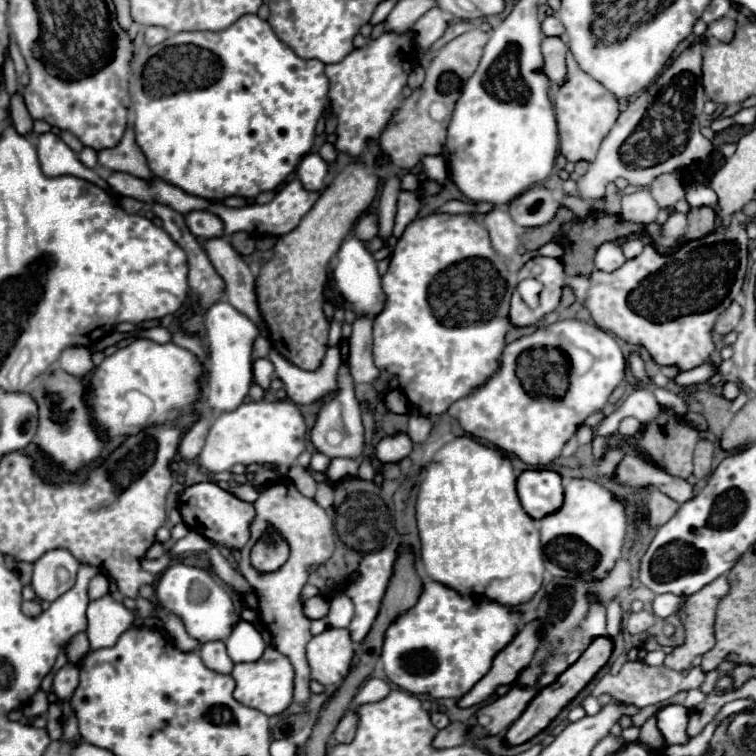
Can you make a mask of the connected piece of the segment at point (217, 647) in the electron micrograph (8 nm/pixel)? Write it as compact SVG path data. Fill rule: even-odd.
M207 642L199 648L199 656L203 660L203 664L217 672L217 674L231 674L233 670L233 660L229 658L227 654L227 648L225 648L225 642Z

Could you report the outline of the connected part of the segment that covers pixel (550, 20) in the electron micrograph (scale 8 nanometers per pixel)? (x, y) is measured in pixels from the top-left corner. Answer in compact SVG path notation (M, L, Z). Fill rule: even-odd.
M547 16L543 20L543 24L541 24L541 32L545 36L561 36L565 32L565 28L563 28L563 24L555 16Z

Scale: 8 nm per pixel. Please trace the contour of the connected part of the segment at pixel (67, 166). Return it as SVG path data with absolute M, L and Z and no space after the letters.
M45 132L39 136L37 140L37 154L39 154L39 162L41 162L41 168L47 176L63 176L63 174L71 174L71 176L77 176L77 178L83 178L83 180L89 180L93 184L97 184L99 188L105 188L107 192L109 190L109 184L99 176L95 174L93 170L85 168L77 154L53 132Z

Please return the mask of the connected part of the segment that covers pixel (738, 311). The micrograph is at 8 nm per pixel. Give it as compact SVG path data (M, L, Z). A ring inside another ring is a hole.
M733 302L733 304L729 306L729 310L725 310L725 312L721 314L721 318L717 320L715 332L717 332L717 334L729 334L729 332L733 332L733 330L737 328L739 320L741 320L741 314L743 314L743 308L741 308L737 302Z

